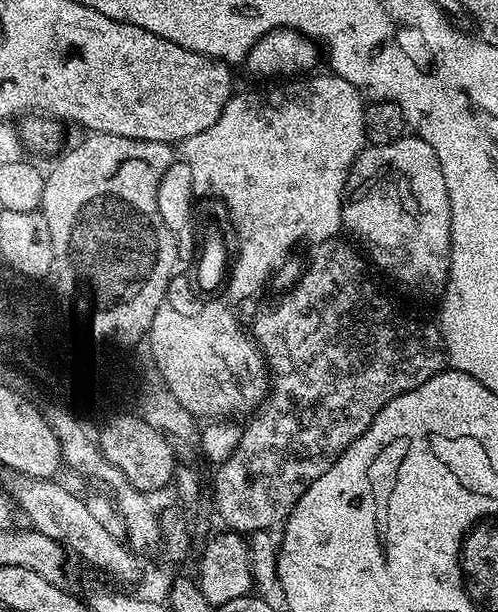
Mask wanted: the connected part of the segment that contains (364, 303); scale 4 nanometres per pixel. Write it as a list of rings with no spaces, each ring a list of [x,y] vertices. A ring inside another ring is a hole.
[[[334,237],[312,248],[313,260],[302,270],[300,279],[305,285],[313,285],[313,335],[303,337],[297,347],[287,345],[287,373],[281,375],[279,369],[271,372],[272,390],[267,400],[248,420],[249,425],[244,426],[235,453],[216,468],[213,503],[224,526],[238,533],[280,528],[299,497],[369,428],[383,405],[446,370],[440,326],[432,327],[424,318],[400,315],[397,303],[390,296],[388,299],[369,276],[370,268],[362,252],[349,243]],[[339,303],[343,303],[343,315],[335,317],[335,311],[339,311],[335,307],[341,307]]]

